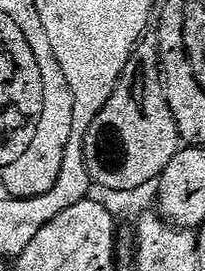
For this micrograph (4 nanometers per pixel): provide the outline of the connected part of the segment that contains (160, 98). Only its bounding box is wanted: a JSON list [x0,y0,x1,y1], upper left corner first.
[82,63,179,193]

